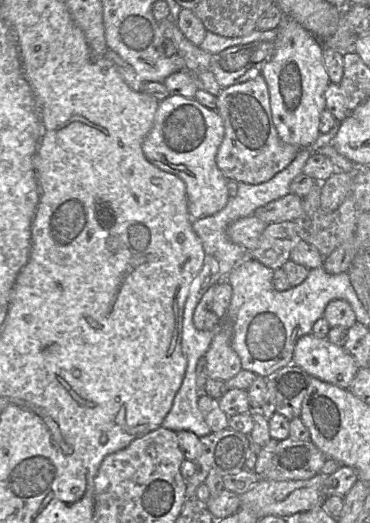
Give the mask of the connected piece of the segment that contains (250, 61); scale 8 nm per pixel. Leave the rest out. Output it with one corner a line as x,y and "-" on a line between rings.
254,41
226,48
212,56
209,70
221,88
240,84
239,78
252,68
261,68
274,54
274,43

